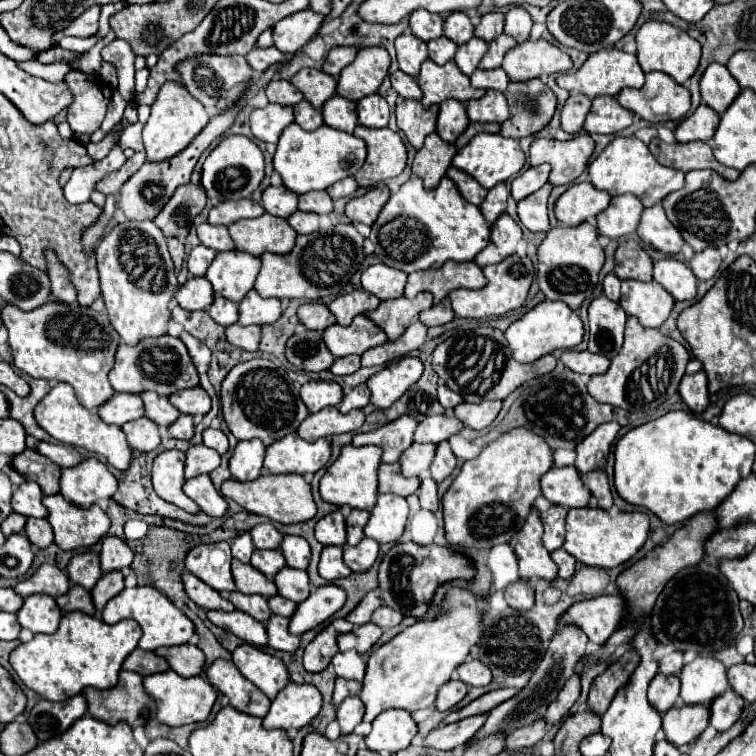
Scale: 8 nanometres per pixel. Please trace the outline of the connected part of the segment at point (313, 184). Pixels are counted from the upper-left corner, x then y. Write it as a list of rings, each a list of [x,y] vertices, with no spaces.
[[[295,122],[289,124],[277,142],[277,152],[273,156],[273,166],[281,174],[283,184],[295,194],[305,194],[311,190],[325,190],[345,176],[355,176],[355,172],[365,164],[367,146],[353,134],[321,126],[317,130],[305,132]]]

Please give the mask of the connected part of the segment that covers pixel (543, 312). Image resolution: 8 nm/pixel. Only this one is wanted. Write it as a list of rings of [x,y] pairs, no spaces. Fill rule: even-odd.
[[[543,300],[533,310],[529,310],[523,318],[515,320],[507,330],[505,338],[509,348],[513,350],[513,358],[517,362],[533,362],[545,354],[553,354],[557,348],[569,350],[575,348],[583,340],[583,322],[575,310],[571,310],[561,300]]]

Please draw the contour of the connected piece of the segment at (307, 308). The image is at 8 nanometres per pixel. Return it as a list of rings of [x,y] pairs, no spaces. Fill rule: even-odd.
[[[305,302],[297,310],[301,324],[305,324],[309,330],[319,330],[323,332],[327,326],[335,324],[335,316],[329,312],[325,304],[319,302]]]

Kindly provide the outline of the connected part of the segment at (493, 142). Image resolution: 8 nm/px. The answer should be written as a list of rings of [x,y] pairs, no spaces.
[[[477,134],[471,138],[471,142],[457,150],[453,162],[451,162],[455,168],[471,174],[483,188],[493,188],[495,184],[499,182],[507,182],[511,176],[515,176],[523,164],[525,164],[525,154],[519,146],[519,140],[513,140],[513,138],[503,138],[501,134]]]

